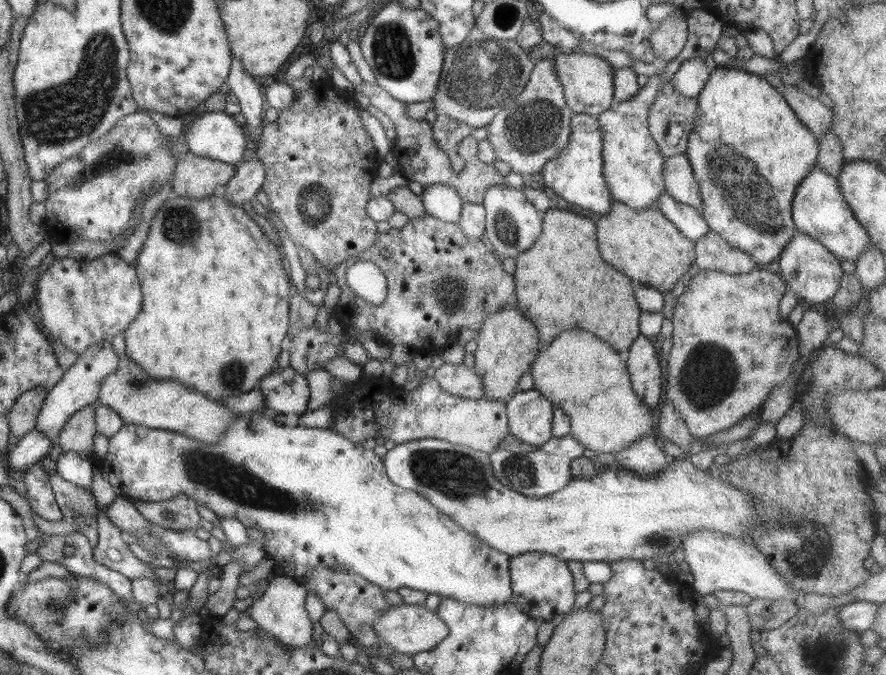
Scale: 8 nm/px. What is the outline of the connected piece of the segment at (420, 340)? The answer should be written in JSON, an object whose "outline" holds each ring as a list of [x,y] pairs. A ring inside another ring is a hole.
{"outline":[[[431,216],[413,218],[403,227],[390,228],[387,233],[377,233],[376,239],[370,248],[359,257],[365,261],[372,262],[381,269],[386,278],[386,294],[384,302],[379,305],[371,305],[363,298],[359,298],[346,285],[345,272],[349,262],[335,267],[332,273],[335,282],[340,288],[340,297],[334,306],[333,317],[339,321],[339,334],[328,332],[319,333],[316,328],[303,329],[293,334],[289,339],[288,366],[291,366],[297,374],[305,377],[305,372],[311,372],[313,368],[323,368],[331,358],[341,356],[341,344],[361,344],[367,334],[375,334],[389,347],[402,344],[408,348],[429,350],[439,353],[443,346],[451,346],[456,342],[458,331],[461,328],[470,328],[476,334],[481,330],[481,323],[485,318],[495,315],[505,306],[511,304],[511,296],[514,292],[514,279],[501,267],[501,259],[497,257],[488,247],[484,239],[470,240],[463,234],[458,223],[441,221]],[[381,251],[391,251],[391,255],[384,257]]]}

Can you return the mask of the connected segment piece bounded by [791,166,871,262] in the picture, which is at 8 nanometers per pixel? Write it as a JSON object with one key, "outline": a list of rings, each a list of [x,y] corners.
{"outline":[[[813,166],[813,168],[814,170],[799,182],[791,202],[791,219],[794,227],[797,232],[815,240],[838,260],[854,262],[861,252],[870,246],[870,239],[842,198],[838,181],[821,171],[819,166]]]}

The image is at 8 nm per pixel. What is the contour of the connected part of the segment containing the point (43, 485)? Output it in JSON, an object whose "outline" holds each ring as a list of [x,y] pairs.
{"outline":[[[37,464],[27,469],[20,478],[25,484],[30,510],[49,522],[62,519],[61,509],[57,506],[54,493],[49,484],[49,474]]]}

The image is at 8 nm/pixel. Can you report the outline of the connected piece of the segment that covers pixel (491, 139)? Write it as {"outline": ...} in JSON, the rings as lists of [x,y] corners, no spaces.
{"outline":[[[546,59],[537,61],[521,94],[487,123],[487,142],[493,149],[496,160],[509,165],[511,172],[521,175],[539,176],[549,158],[557,156],[567,144],[572,112],[565,104],[563,87],[555,77],[553,63]]]}

